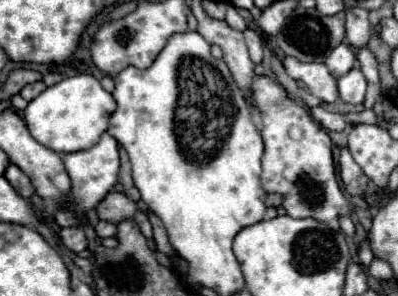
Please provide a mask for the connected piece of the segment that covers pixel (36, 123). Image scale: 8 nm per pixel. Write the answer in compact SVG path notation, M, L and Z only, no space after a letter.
M77 74L43 90L29 102L23 116L31 136L39 144L49 146L53 152L69 154L93 146L93 142L107 132L109 114L113 114L113 110L117 110L117 102L113 102L113 96L101 88L99 80L91 74Z

